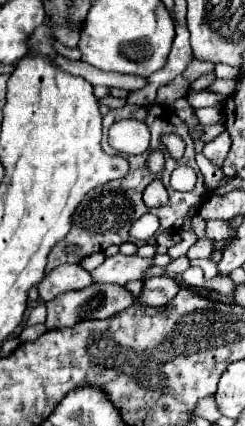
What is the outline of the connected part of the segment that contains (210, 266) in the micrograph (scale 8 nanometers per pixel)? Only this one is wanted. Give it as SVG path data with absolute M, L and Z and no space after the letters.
M210 258L192 260L190 262L190 265L200 267L204 272L204 277L206 279L211 279L218 274L217 264L214 261L212 261Z

